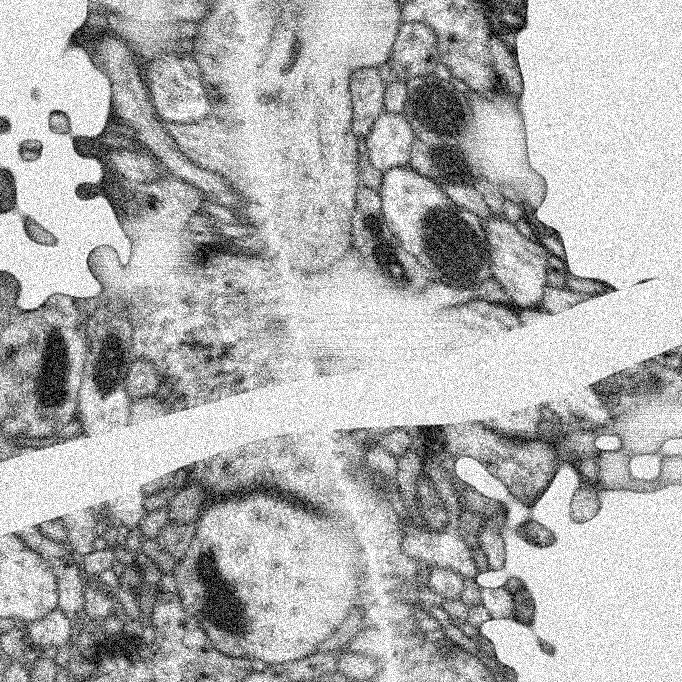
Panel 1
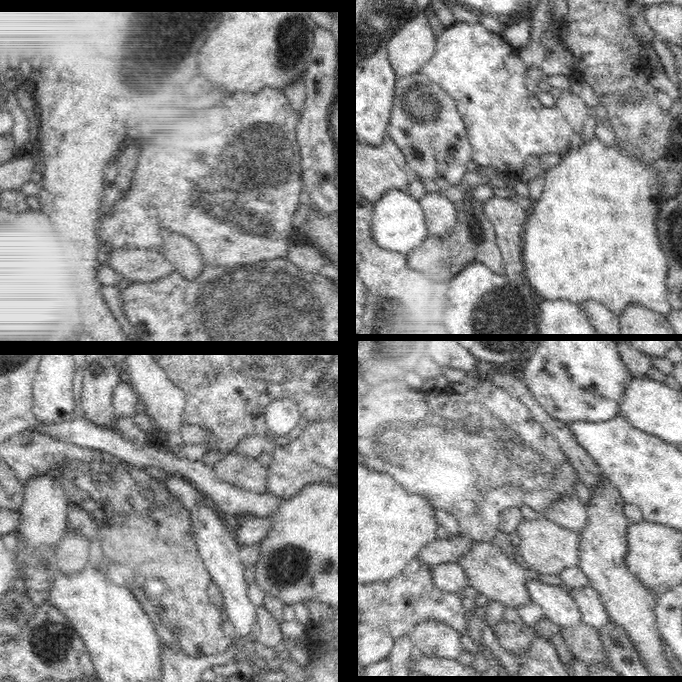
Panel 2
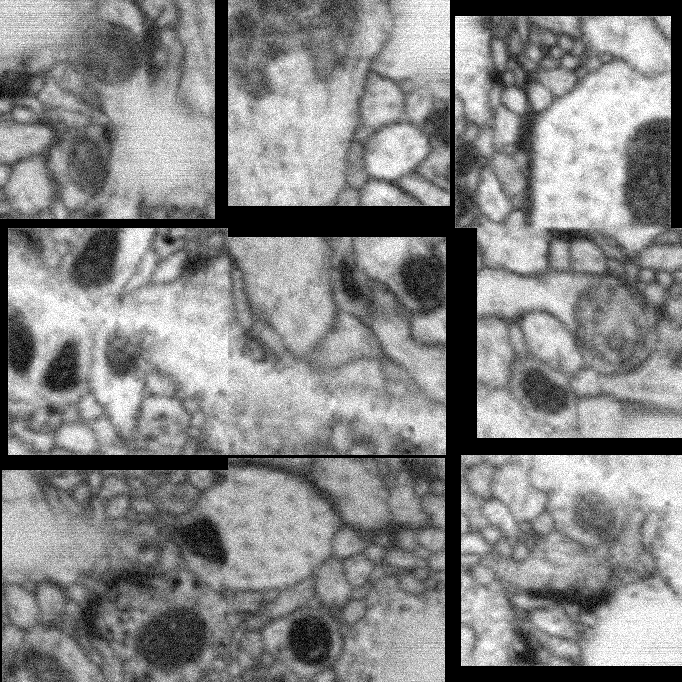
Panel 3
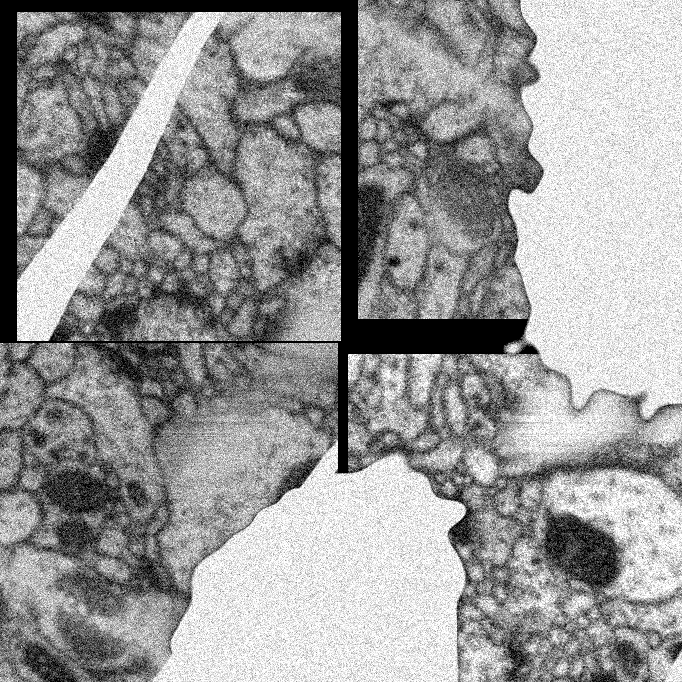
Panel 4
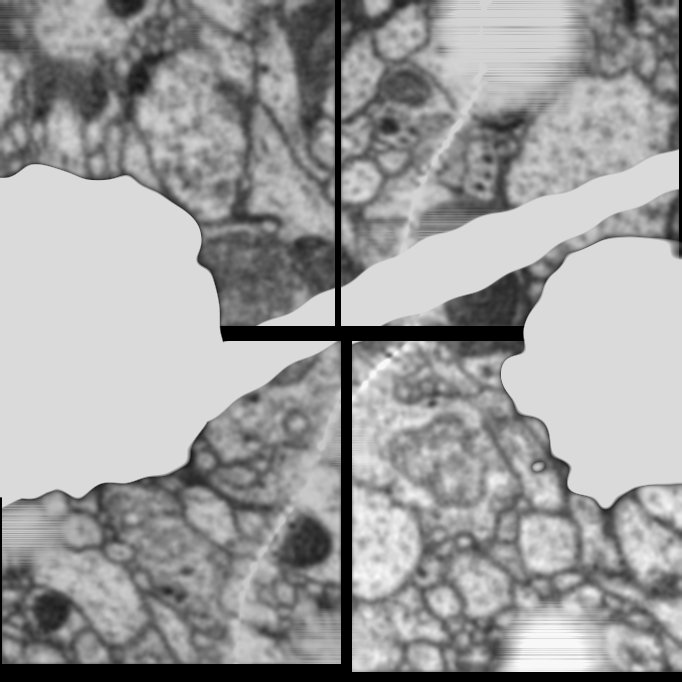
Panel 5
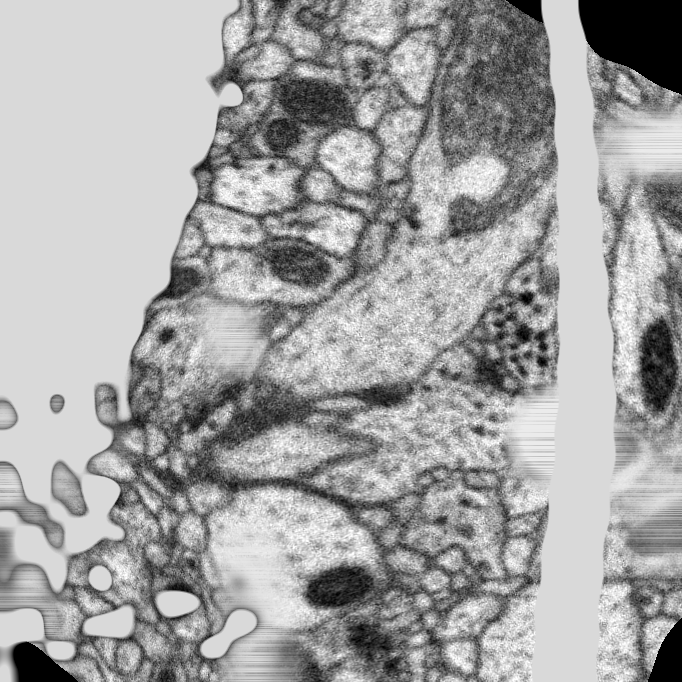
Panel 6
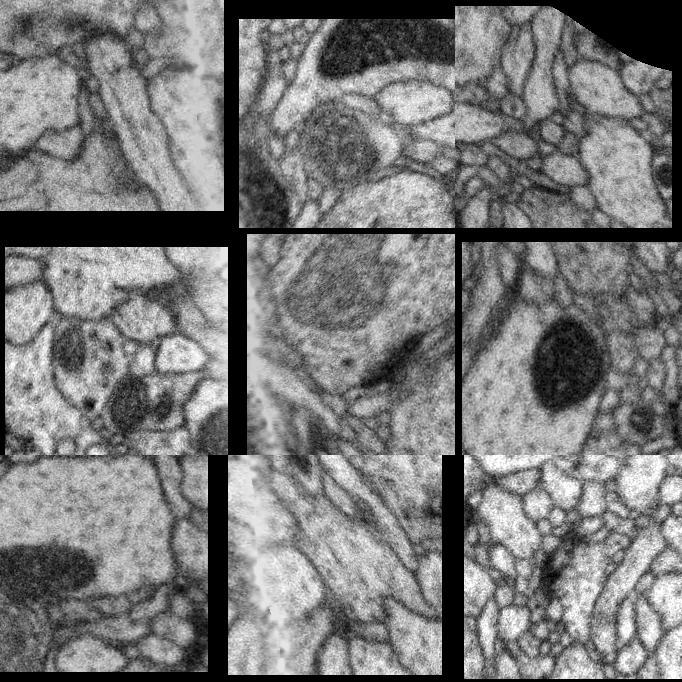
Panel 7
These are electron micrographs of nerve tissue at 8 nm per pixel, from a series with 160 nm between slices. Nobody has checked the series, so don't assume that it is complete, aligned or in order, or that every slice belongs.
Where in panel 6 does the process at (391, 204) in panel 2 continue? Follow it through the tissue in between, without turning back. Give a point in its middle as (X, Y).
(347, 156)

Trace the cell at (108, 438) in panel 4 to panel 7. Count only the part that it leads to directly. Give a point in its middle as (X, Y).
(24, 382)

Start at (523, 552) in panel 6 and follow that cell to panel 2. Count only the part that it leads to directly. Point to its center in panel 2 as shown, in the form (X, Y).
(72, 553)

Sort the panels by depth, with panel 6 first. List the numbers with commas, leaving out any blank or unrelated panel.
6, 3, 1, 4, 7, 5, 2

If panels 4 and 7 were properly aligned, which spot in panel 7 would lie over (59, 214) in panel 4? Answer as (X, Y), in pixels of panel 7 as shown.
(512, 477)

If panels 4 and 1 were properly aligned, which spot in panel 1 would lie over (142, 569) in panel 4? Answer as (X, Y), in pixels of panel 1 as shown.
(518, 226)

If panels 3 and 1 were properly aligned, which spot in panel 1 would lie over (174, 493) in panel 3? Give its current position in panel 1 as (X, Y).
(163, 530)

